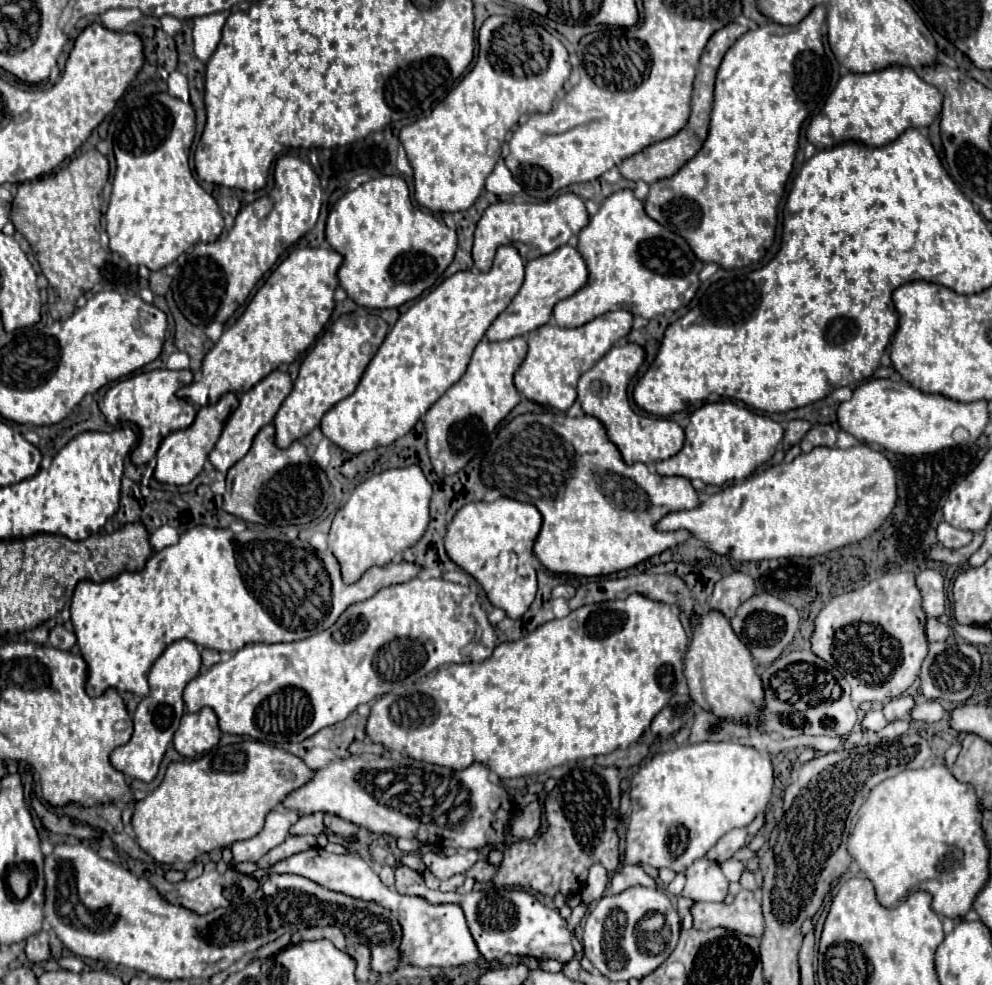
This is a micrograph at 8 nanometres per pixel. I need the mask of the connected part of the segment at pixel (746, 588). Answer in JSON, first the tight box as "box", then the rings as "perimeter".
{"box":[708,572,756,620],"perimeter":[[[732,572],[716,582],[708,606],[712,610],[720,610],[730,620],[736,614],[738,606],[750,596],[754,596],[754,592],[756,592],[754,578],[742,572]]]}

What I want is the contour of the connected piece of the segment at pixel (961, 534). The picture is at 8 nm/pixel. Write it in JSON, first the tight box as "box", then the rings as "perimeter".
{"box":[938,522,974,548],"perimeter":[[[942,522],[938,526],[938,542],[946,548],[962,548],[966,544],[970,544],[974,538],[972,532],[966,532],[966,530],[960,530],[960,528],[954,528],[946,522]]]}

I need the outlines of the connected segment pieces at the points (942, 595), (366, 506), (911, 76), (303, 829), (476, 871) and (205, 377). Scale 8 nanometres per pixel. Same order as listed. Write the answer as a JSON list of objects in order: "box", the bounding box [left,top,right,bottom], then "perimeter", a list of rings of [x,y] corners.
[{"box":[916,570,946,618],"perimeter":[[[922,570],[918,576],[916,576],[916,586],[920,588],[920,594],[922,594],[922,606],[924,606],[924,612],[928,618],[940,618],[944,612],[946,612],[946,592],[942,590],[944,588],[944,578],[940,572],[934,572],[934,570]]]},{"box":[328,466,432,584],"perimeter":[[[420,466],[392,468],[358,484],[350,500],[336,512],[328,536],[328,548],[342,568],[342,580],[352,584],[368,568],[384,566],[394,554],[414,546],[430,522],[430,498],[432,486]]]},{"box":[806,66,942,150],"perimeter":[[[888,66],[868,74],[842,76],[828,96],[824,108],[810,120],[806,138],[816,150],[832,148],[846,140],[858,140],[868,146],[884,146],[896,140],[908,128],[930,126],[940,114],[942,94],[926,84],[910,66]]]},{"box":[290,812,324,836],"perimeter":[[[322,812],[300,816],[300,820],[290,828],[290,834],[312,834],[312,836],[318,836],[318,834],[324,832],[322,818],[324,818]]]},{"box":[466,860,498,882],"perimeter":[[[478,860],[478,862],[466,872],[466,876],[472,876],[472,878],[478,880],[478,882],[490,882],[490,880],[496,876],[496,872],[498,872],[498,866],[490,864],[488,860]]]},{"box":[176,248,342,406],"perimeter":[[[298,248],[288,254],[286,260],[280,262],[280,266],[268,276],[264,286],[254,294],[250,304],[246,306],[244,314],[222,332],[220,340],[208,350],[208,354],[202,360],[202,378],[198,382],[192,382],[190,386],[182,386],[176,396],[182,400],[190,400],[190,404],[196,406],[208,406],[214,404],[222,394],[226,392],[248,392],[254,384],[258,384],[264,376],[268,376],[272,370],[276,370],[280,364],[294,362],[310,344],[314,344],[330,320],[330,314],[334,310],[334,290],[338,286],[336,272],[342,264],[342,256],[334,250],[324,248]]]}]

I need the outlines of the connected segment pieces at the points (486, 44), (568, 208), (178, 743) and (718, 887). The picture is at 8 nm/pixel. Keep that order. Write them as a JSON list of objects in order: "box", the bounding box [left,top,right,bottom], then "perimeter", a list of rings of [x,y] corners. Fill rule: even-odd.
[{"box":[400,16,570,212],"perimeter":[[[490,16],[478,30],[478,46],[474,68],[436,105],[432,114],[400,130],[400,142],[414,168],[414,198],[420,206],[432,212],[468,210],[484,190],[484,182],[500,158],[500,146],[510,128],[522,114],[548,112],[556,94],[570,76],[570,62],[564,44],[546,30],[528,32],[528,24],[522,26],[520,32],[520,22],[516,24],[512,16]]]},{"box":[472,194,588,272],"perimeter":[[[562,194],[558,198],[531,201],[526,204],[496,202],[484,210],[476,226],[474,248],[472,248],[474,266],[480,272],[488,272],[496,254],[496,248],[504,244],[514,244],[514,242],[528,244],[530,248],[536,250],[538,256],[550,254],[556,248],[564,246],[570,240],[570,236],[578,234],[586,224],[588,224],[588,212],[584,208],[584,200],[576,194]]]},{"box":[174,708,220,758],"perimeter":[[[202,708],[196,714],[186,712],[174,734],[174,748],[186,758],[196,758],[216,746],[220,740],[218,718],[212,708]]]},{"box":[682,858,728,902],"perimeter":[[[708,858],[696,860],[686,870],[686,886],[682,890],[684,898],[696,902],[722,902],[728,896],[728,880],[716,862]]]}]

